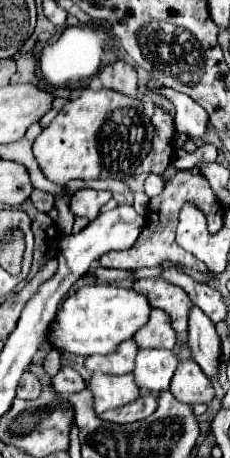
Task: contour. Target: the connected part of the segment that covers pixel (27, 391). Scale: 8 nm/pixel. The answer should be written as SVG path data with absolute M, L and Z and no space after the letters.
M26 371L18 383L18 397L20 399L34 399L38 395L40 395L40 383L30 371Z

